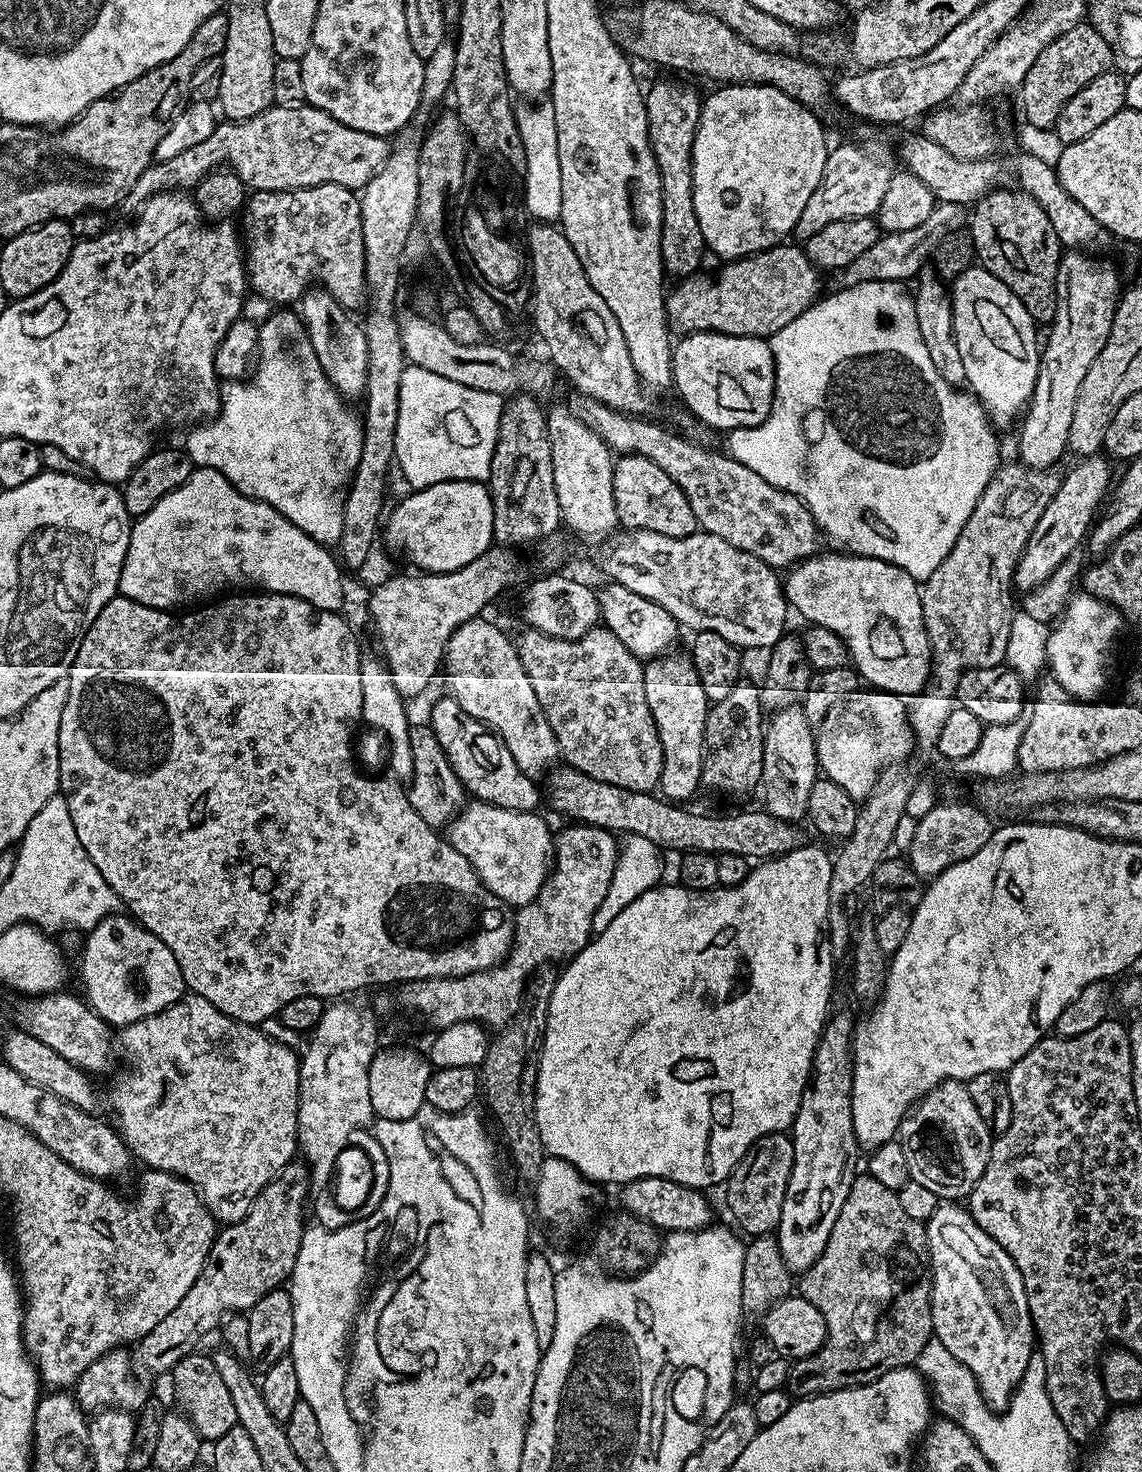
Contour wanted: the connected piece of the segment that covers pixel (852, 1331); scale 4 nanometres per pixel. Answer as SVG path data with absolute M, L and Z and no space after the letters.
M867 1174L857 1175L850 1186L850 1194L838 1214L838 1222L834 1222L834 1230L830 1230L830 1238L826 1242L822 1254L816 1259L814 1266L810 1266L810 1270L806 1270L799 1277L799 1295L806 1297L814 1306L818 1306L822 1318L826 1321L826 1338L824 1339L824 1345L816 1353L795 1361L789 1367L786 1388L793 1397L824 1396L828 1392L837 1392L843 1388L857 1388L860 1384L873 1384L879 1376L886 1374L890 1370L915 1365L918 1354L922 1352L922 1346L926 1346L926 1342L933 1339L932 1278L929 1265L926 1263L928 1260L928 1234L925 1225L921 1221L908 1217L902 1211L902 1202L898 1202L896 1193L894 1190L882 1186L882 1182L878 1182L872 1176Z

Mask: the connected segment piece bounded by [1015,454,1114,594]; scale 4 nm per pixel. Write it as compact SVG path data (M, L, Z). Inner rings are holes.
M1103 455L1085 456L1077 468L1072 468L1060 481L1060 489L1046 506L1038 526L1034 526L1032 537L1016 563L1015 587L1027 594L1039 587L1059 568L1059 564L1074 550L1085 543L1086 537L1113 487L1113 465Z

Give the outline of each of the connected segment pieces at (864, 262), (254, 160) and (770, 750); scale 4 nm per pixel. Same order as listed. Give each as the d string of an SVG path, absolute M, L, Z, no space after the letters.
M937 203L935 210L922 222L922 226L914 226L914 230L902 230L901 232L886 232L880 235L874 246L864 251L859 258L854 258L850 266L843 269L842 277L845 285L861 284L862 282L874 282L885 280L886 282L915 281L916 277L932 259L932 253L952 232L961 231L966 224L966 208L963 204Z
M311 106L270 107L250 120L217 123L210 138L174 154L174 158L149 164L126 194L125 209L138 210L151 196L165 190L192 190L208 172L227 166L252 192L289 192L323 184L361 190L379 174L390 144L385 137L342 126L330 114Z
M781 706L771 713L764 731L762 776L758 795L764 799L763 811L774 818L793 822L803 821L807 814L807 798L818 779L816 737L803 707Z

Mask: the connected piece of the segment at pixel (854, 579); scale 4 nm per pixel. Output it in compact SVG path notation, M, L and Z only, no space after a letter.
M817 554L802 560L783 577L784 596L809 621L809 625L832 630L848 648L851 667L865 685L882 692L892 692L901 698L919 694L933 679L931 644L923 622L920 601L921 585L906 570L873 556Z

